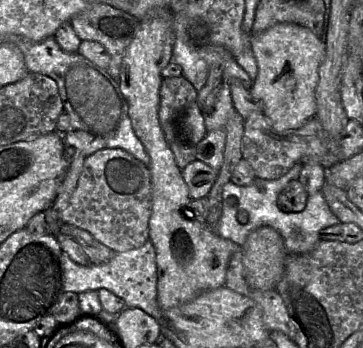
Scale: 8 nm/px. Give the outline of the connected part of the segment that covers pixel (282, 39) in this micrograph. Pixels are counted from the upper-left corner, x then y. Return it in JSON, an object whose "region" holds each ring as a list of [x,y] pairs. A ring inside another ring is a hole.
{"region":[[[278,23],[258,35],[251,35],[250,48],[256,60],[257,76],[249,92],[273,130],[282,133],[298,129],[314,118],[319,68],[325,55],[324,40],[306,27]]]}

